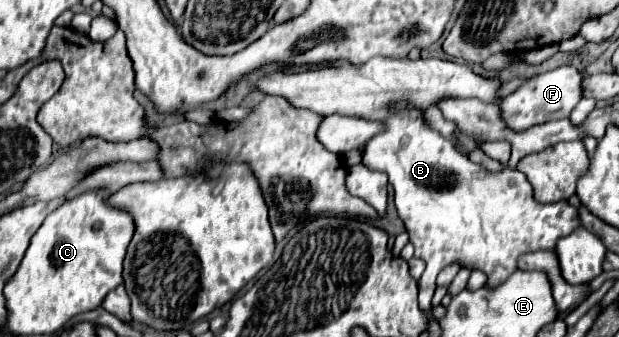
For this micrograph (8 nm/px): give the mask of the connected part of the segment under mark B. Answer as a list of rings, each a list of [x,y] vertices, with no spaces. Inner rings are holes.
[[[406,101],[392,103],[390,109],[390,115],[382,121],[384,129],[374,135],[360,151],[362,163],[366,167],[388,175],[388,181],[392,183],[396,193],[394,199],[398,215],[404,221],[410,243],[416,249],[414,257],[424,259],[426,263],[426,269],[419,280],[418,304],[421,310],[432,307],[438,273],[452,261],[458,261],[462,267],[484,271],[488,275],[488,285],[496,287],[516,271],[516,261],[522,253],[554,249],[560,237],[571,234],[581,225],[578,209],[572,207],[568,201],[548,205],[534,201],[532,185],[520,171],[504,167],[500,173],[490,173],[484,167],[472,163],[464,153],[454,147],[450,139],[444,139],[426,123],[424,109],[410,107]]]

